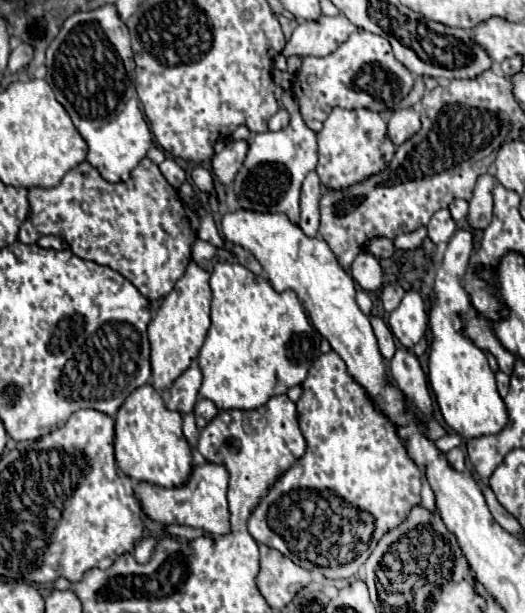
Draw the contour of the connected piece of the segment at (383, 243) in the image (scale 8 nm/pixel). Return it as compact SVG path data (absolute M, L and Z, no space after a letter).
M374 237L366 243L366 251L370 251L376 259L388 259L396 253L396 247L394 247L394 239L388 239L388 237Z

